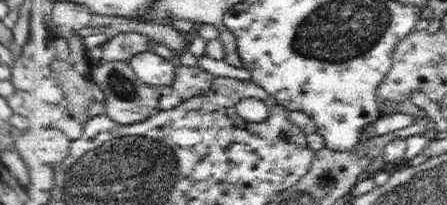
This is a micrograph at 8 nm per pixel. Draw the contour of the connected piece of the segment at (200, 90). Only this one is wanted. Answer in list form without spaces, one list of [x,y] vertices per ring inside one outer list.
[[[197,64],[195,66],[180,65],[176,70],[176,84],[173,90],[187,101],[209,91],[214,87],[216,78],[214,74],[210,74],[208,70],[204,70]]]

